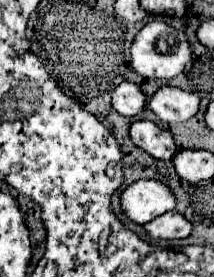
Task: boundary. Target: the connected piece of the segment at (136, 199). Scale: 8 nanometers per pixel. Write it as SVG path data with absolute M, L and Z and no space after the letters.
M158 180L132 182L120 196L122 212L136 224L146 224L152 218L174 210L174 204L170 188Z

